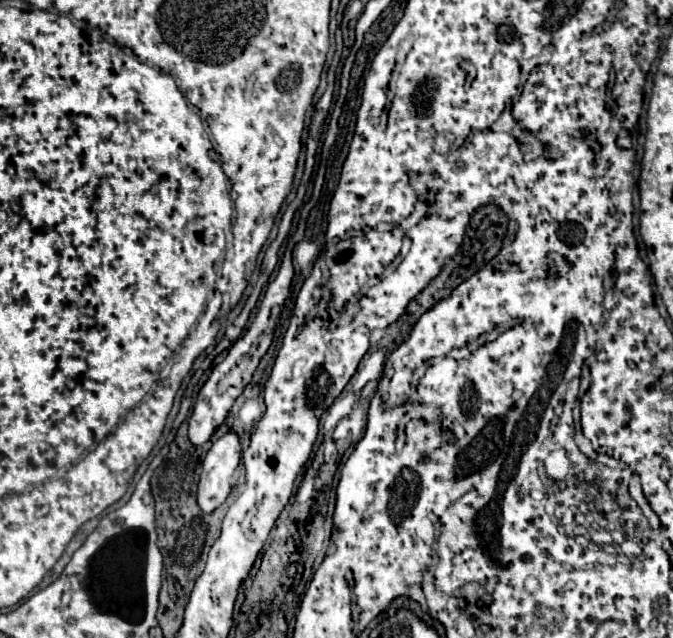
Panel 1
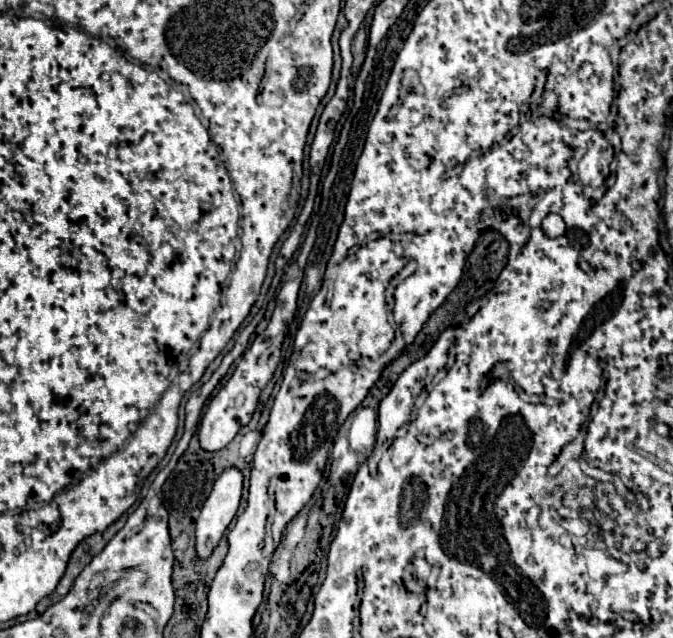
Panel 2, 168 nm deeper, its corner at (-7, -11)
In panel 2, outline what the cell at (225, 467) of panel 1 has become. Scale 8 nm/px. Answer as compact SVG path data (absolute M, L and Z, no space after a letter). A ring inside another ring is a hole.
M237 468L225 470L205 500L201 514L195 522L195 548L199 558L211 556L213 548L221 542L229 522L235 518L243 492L243 474Z

